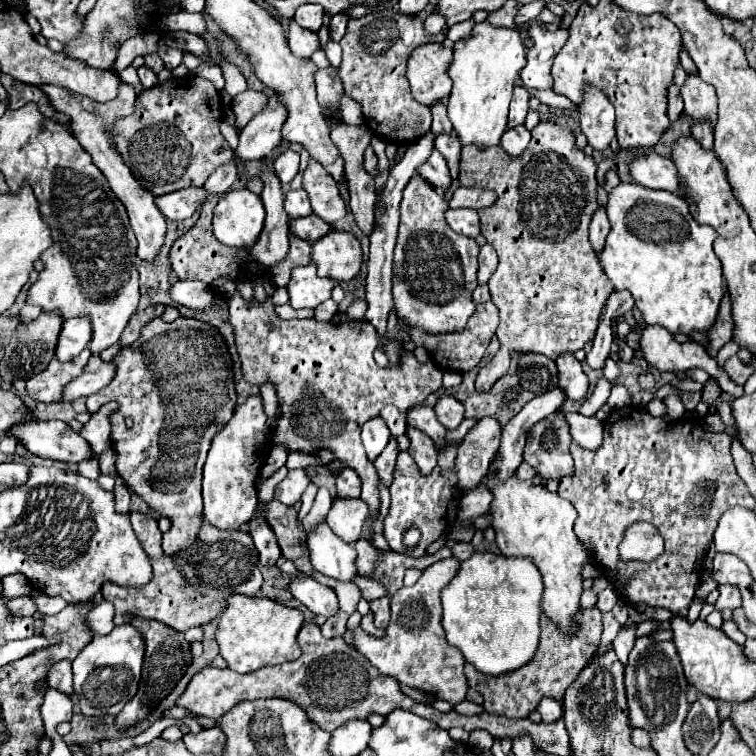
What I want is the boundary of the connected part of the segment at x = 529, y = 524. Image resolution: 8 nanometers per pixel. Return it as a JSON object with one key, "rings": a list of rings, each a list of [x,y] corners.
{"rings":[[[511,477],[505,483],[487,481],[493,491],[493,529],[497,533],[497,547],[507,557],[529,557],[535,567],[543,575],[543,613],[557,629],[565,635],[577,635],[579,623],[575,617],[581,613],[581,593],[583,593],[583,563],[589,561],[589,555],[583,543],[573,533],[573,523],[577,511],[557,493],[549,493],[541,483],[533,485],[533,481],[519,481]]]}

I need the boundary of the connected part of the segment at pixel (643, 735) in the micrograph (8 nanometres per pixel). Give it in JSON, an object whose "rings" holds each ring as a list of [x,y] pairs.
{"rings":[[[636,728],[631,733],[632,743],[639,748],[651,747],[651,740],[649,733],[643,729]]]}

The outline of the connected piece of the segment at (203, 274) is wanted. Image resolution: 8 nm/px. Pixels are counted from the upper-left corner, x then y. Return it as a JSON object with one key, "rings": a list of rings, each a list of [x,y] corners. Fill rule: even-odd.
{"rings":[[[209,195],[209,201],[205,201],[205,205],[201,207],[201,217],[193,225],[193,229],[189,229],[183,237],[179,237],[173,243],[169,259],[171,259],[173,273],[179,279],[195,279],[195,281],[211,283],[215,277],[219,277],[219,273],[237,273],[237,271],[241,271],[245,267],[245,261],[249,259],[247,251],[245,253],[237,253],[237,249],[225,247],[213,235],[211,217],[213,217],[213,209],[219,203],[219,199],[221,199],[221,195]]]}

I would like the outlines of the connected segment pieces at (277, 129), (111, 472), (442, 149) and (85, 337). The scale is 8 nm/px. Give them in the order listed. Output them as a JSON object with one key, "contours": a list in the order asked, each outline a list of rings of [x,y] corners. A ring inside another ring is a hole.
{"contours":[[[[279,95],[269,97],[269,105],[257,117],[253,117],[239,133],[237,153],[243,161],[267,157],[283,139],[281,127],[287,119],[287,107],[281,103]]],[[[111,447],[99,455],[99,469],[101,469],[101,473],[117,479],[119,473],[117,473],[117,469],[115,469],[115,451],[113,451]]],[[[437,135],[435,137],[435,149],[445,157],[451,177],[457,179],[459,175],[459,159],[461,159],[461,141],[459,137],[453,135]]],[[[65,319],[59,333],[55,359],[67,363],[73,357],[77,357],[87,347],[87,343],[89,343],[89,321]]]]}

